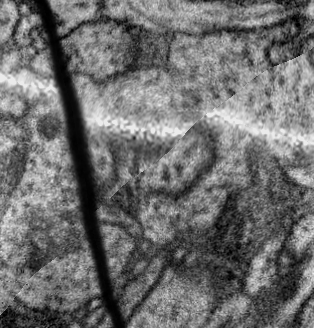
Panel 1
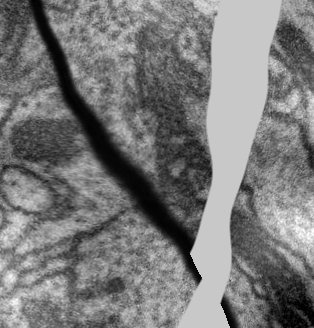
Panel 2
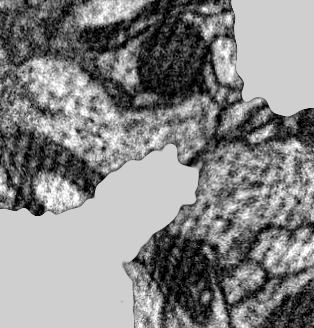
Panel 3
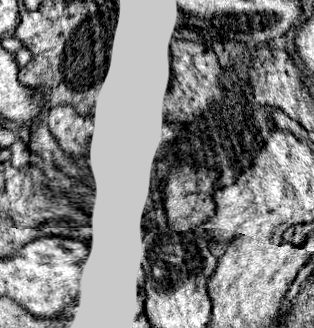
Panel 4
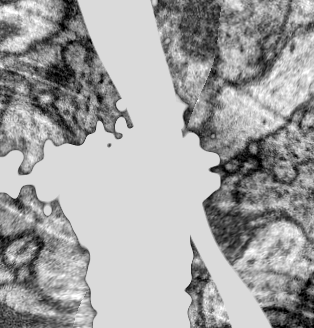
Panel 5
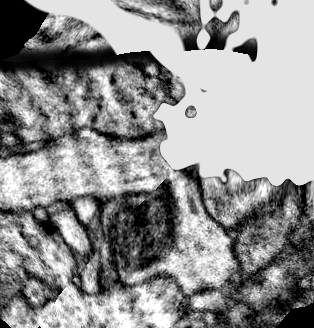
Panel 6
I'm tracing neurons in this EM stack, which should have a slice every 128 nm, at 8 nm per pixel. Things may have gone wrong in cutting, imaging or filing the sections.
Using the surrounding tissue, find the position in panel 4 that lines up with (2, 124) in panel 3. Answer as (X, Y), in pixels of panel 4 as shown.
(298, 108)

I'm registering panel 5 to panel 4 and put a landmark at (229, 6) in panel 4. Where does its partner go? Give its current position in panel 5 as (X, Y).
(45, 8)

